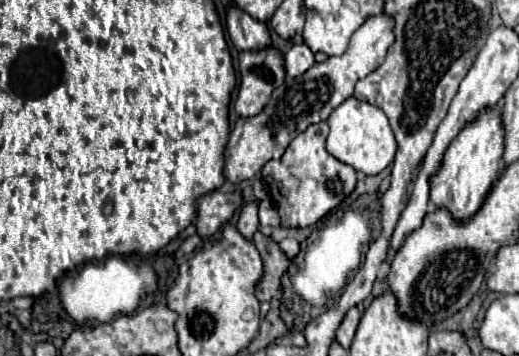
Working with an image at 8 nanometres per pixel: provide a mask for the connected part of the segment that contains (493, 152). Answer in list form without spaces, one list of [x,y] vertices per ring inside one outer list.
[[[489,108],[465,126],[461,134],[451,142],[439,172],[431,178],[431,202],[445,208],[453,220],[467,222],[483,206],[487,194],[497,184],[501,174],[501,154],[503,154],[503,126],[497,108]]]

